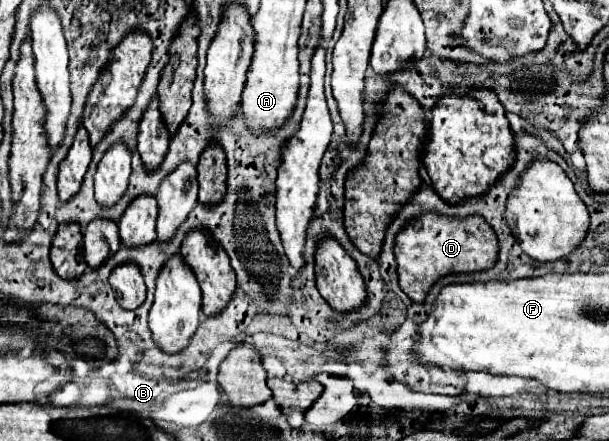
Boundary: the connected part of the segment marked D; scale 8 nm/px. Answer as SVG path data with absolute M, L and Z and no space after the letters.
M424 211L400 229L394 245L400 287L416 303L424 301L424 295L436 279L450 273L484 271L494 265L496 255L498 241L494 229L486 223L486 219L482 219L482 215L448 217L434 211Z

